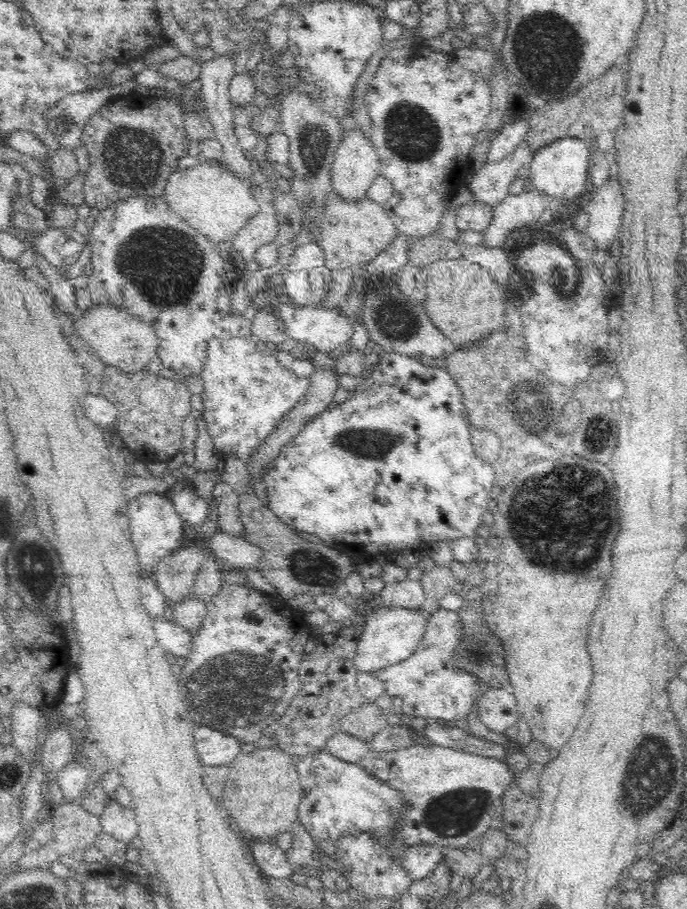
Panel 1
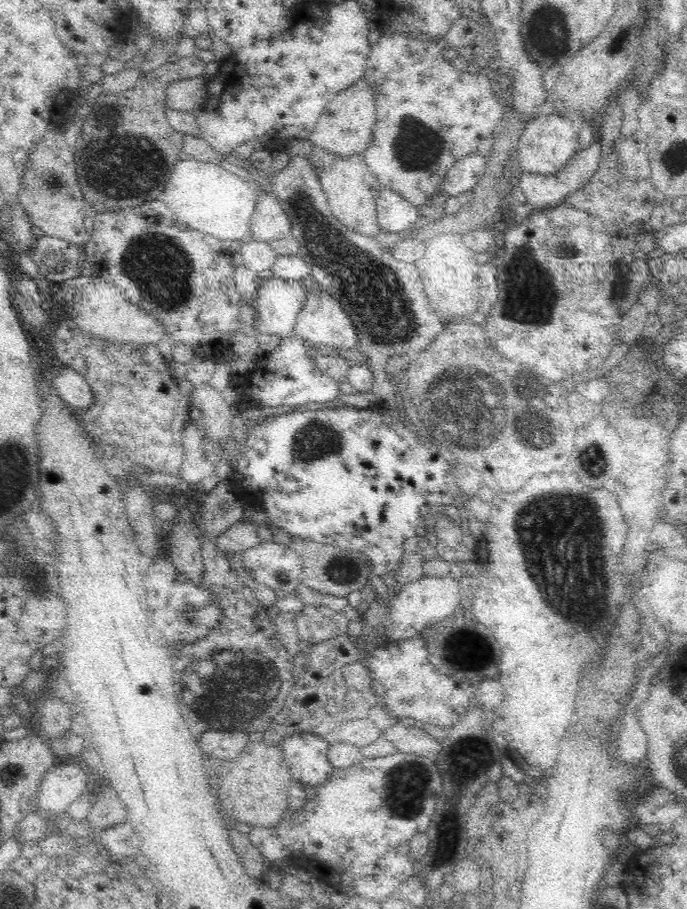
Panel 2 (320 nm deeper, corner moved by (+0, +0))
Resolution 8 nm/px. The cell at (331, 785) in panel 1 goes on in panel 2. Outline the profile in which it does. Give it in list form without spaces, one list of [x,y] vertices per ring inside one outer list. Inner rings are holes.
[[[298,733],[287,736],[278,744],[289,764],[293,780],[310,792],[321,785],[335,769],[327,759],[330,743],[331,739]]]

